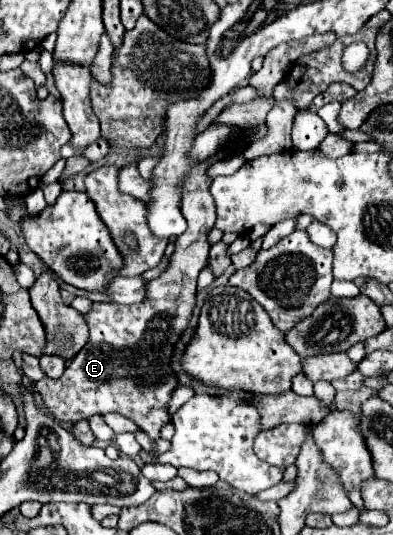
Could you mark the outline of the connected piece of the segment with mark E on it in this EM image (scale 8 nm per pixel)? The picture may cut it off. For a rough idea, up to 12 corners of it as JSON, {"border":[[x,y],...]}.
{"border":[[210,162],[146,298],[96,302],[88,344],[36,392],[74,424],[170,422],[174,344],[190,326],[214,228]]}

